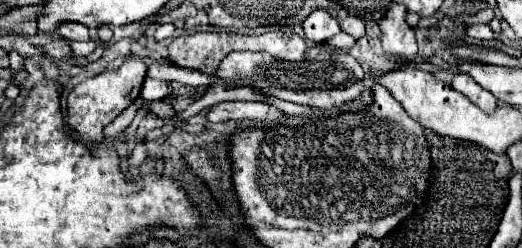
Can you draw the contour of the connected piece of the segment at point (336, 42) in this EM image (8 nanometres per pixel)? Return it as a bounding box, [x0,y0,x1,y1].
[324,32,354,48]

